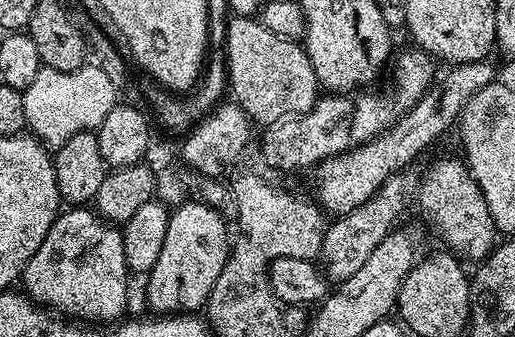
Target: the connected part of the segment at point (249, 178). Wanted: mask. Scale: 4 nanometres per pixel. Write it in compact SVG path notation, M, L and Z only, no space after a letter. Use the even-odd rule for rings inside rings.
M242 172L235 176L232 196L239 230L232 246L242 246L242 242L254 242L254 246L258 246L258 242L262 242L263 268L268 270L269 264L278 258L312 260L319 255L328 222L325 213L315 203L312 205L284 190L278 190L254 172Z

